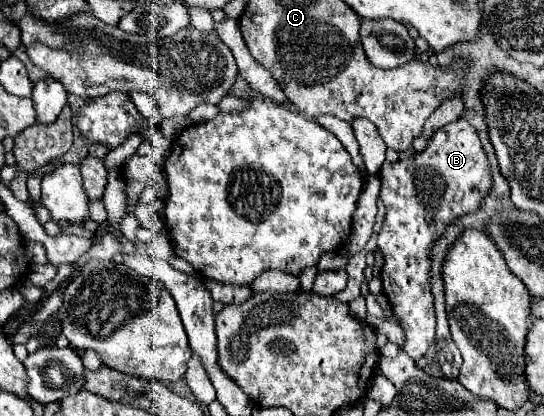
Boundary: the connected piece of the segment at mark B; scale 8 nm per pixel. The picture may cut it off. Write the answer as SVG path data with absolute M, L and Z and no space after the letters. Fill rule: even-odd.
M459 118L439 128L427 142L427 148L423 152L417 152L413 158L399 162L385 160L379 170L379 180L381 180L379 196L387 208L383 228L377 236L377 246L385 258L381 270L383 292L389 304L393 306L395 314L401 318L401 326L405 330L405 352L413 360L419 360L425 356L427 348L435 340L435 308L429 286L429 248L457 216L475 212L477 206L481 204L481 198L491 190L489 162L477 132L471 130L471 124L465 118Z

